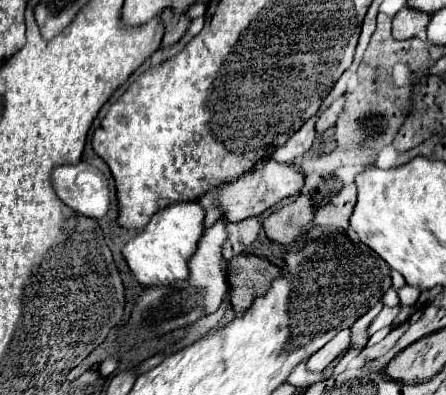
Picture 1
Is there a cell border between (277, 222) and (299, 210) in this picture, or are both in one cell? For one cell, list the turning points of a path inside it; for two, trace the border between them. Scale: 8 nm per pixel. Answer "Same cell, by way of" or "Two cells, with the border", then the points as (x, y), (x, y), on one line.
Same cell, by way of (287, 211)

